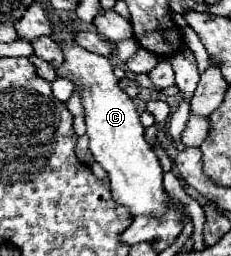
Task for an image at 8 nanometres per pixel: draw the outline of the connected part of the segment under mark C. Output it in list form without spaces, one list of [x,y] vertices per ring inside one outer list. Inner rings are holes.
[[[62,25],[62,33],[54,33],[54,41],[64,49],[64,65],[58,67],[58,75],[68,77],[70,81],[82,83],[82,103],[86,111],[86,127],[90,137],[90,151],[94,159],[102,165],[110,179],[112,199],[126,207],[132,217],[164,217],[168,211],[168,195],[162,183],[164,171],[152,151],[150,143],[144,137],[144,127],[136,111],[134,101],[118,87],[118,79],[112,73],[112,65],[106,57],[94,55],[74,43],[72,25]]]

